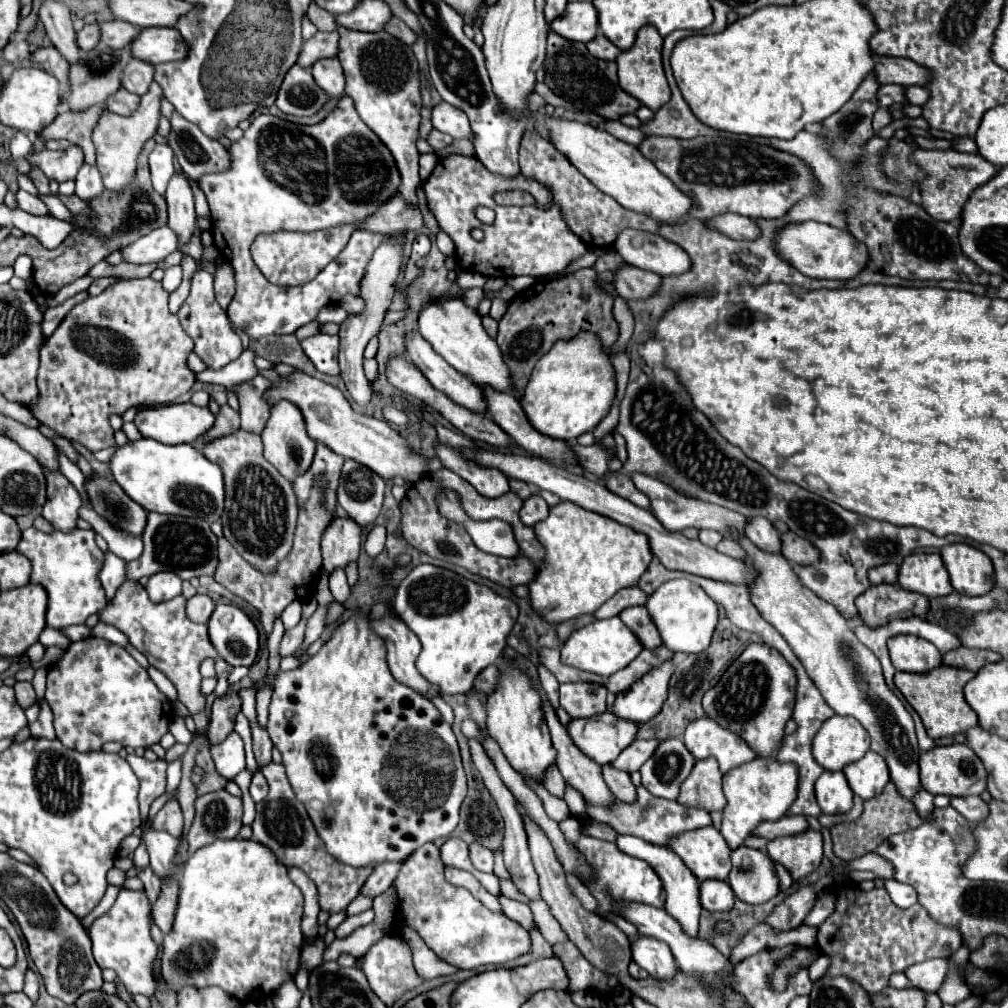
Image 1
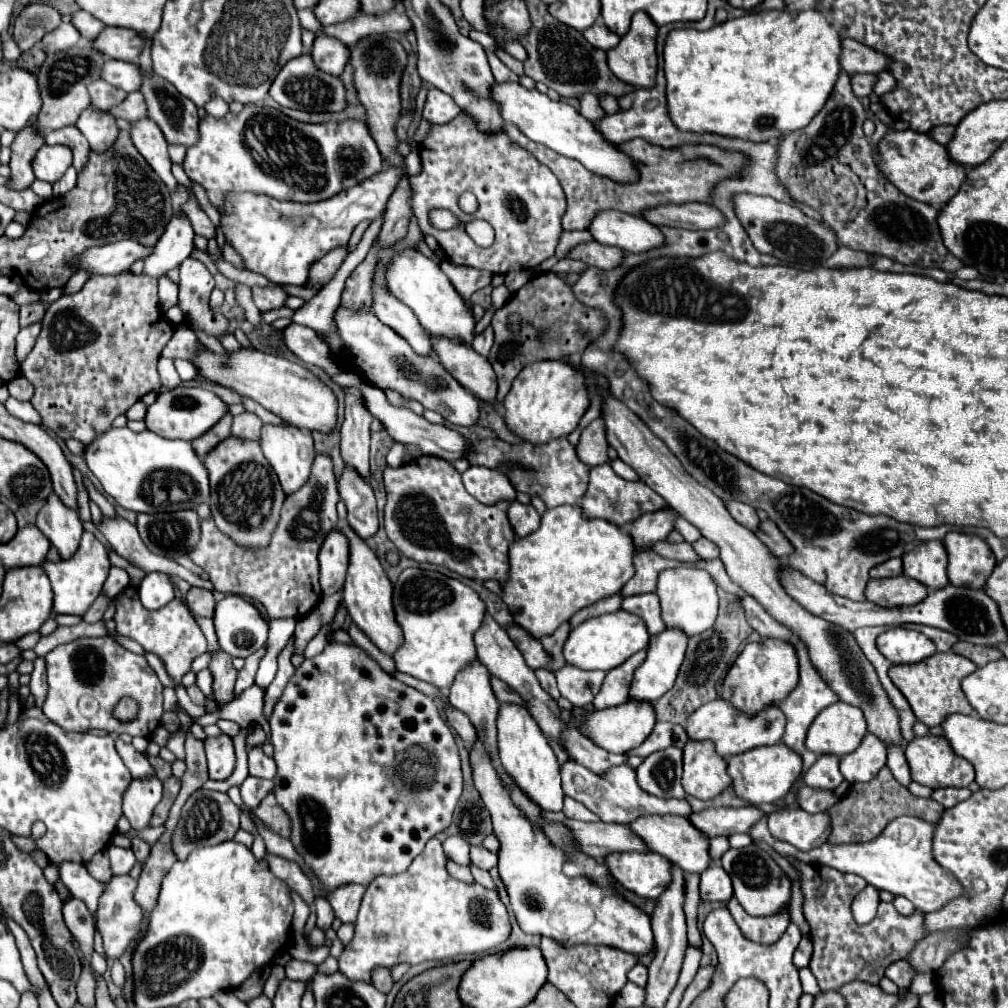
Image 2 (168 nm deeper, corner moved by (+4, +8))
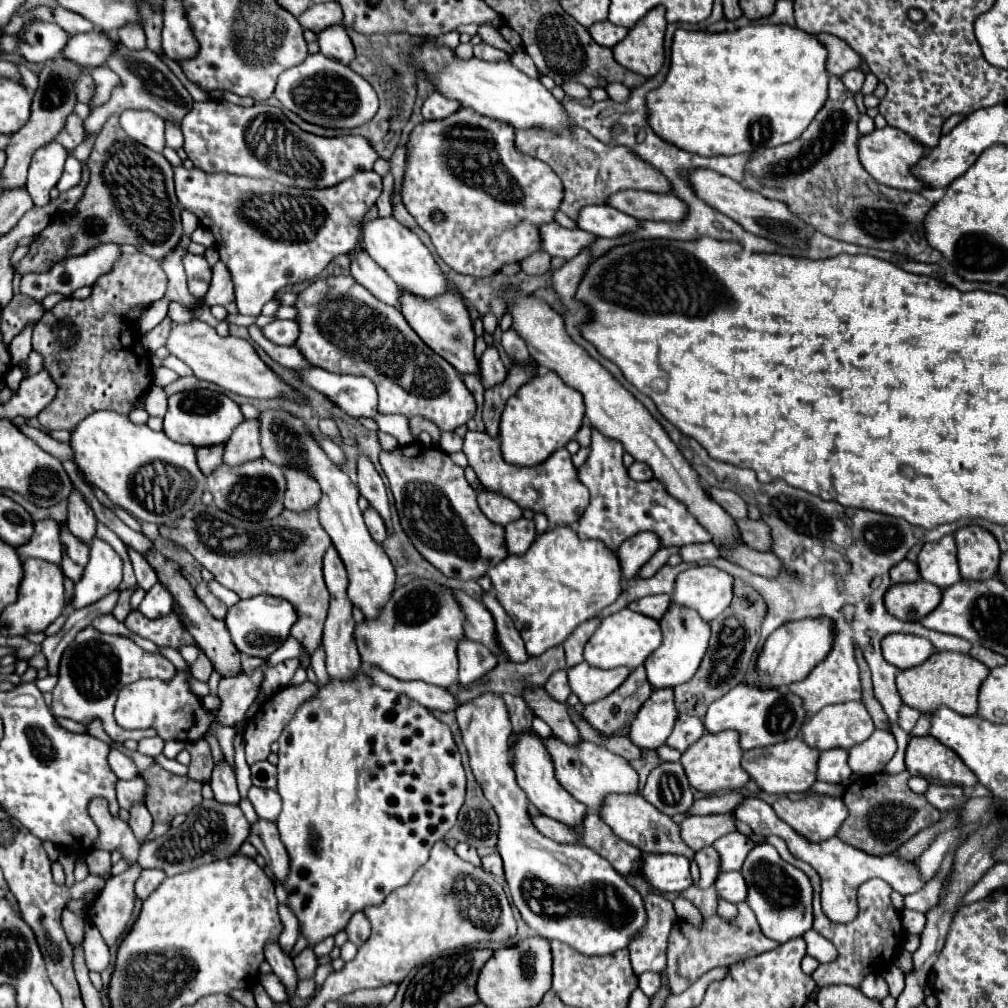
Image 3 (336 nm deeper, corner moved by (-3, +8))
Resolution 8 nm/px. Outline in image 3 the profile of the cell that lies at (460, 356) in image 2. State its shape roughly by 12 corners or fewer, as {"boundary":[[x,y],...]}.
{"boundary":[[401,296],[419,338],[459,374],[479,374],[465,298]]}

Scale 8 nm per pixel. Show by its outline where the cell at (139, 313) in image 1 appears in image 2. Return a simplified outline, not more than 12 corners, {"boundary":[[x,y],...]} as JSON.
{"boundary":[[90,276],[20,366],[42,426],[90,444],[172,336],[158,280]]}

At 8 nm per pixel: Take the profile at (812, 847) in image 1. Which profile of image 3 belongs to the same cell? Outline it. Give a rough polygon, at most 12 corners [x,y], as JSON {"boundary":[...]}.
{"boundary":[[781,796],[773,810],[813,844],[833,838],[847,818],[843,800]]}

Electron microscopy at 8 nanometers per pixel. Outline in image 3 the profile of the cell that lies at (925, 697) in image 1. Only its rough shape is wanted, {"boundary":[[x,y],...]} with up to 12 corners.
{"boundary":[[935,652],[897,674],[903,702],[931,714],[977,714],[989,668]]}

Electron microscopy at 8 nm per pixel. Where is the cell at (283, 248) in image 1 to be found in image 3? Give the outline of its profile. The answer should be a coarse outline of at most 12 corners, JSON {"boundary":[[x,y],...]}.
{"boundary":[[175,168],[239,312],[357,248],[381,176],[329,190]]}

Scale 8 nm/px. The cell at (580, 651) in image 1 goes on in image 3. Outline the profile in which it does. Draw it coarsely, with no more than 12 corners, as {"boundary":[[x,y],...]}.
{"boundary":[[629,608],[585,644],[589,666],[633,670],[661,644],[659,622]]}

